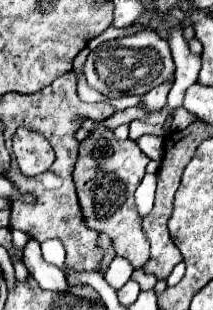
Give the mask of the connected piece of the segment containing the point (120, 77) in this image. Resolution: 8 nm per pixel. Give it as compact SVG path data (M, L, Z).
M145 28L131 36L115 38L93 52L89 52L87 64L85 64L85 78L87 84L99 92L103 92L109 98L121 98L121 96L143 96L151 88L173 82L173 70L175 64L171 60L171 50L167 40L163 40L155 30Z

